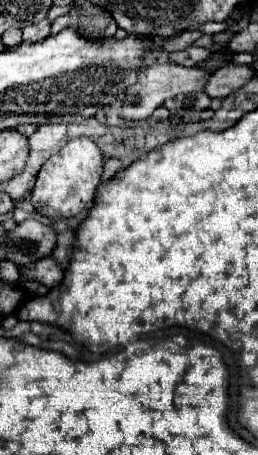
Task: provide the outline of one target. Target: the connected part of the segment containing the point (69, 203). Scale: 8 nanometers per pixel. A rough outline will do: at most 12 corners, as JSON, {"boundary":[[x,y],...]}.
{"boundary":[[79,136],[37,174],[31,202],[49,218],[87,212],[103,174]]}

